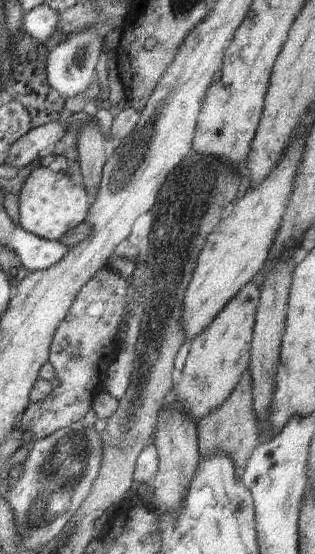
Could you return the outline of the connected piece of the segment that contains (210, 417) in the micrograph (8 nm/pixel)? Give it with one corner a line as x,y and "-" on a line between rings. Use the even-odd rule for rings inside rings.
249,367
242,373
241,379
235,384
233,391
227,396
225,403
219,405
214,412
207,413
196,423
198,432
198,450
200,457
207,457
209,452
219,452
229,456
233,462
234,472
241,477
246,469
247,460
254,453
259,426
254,414
254,396
251,389

